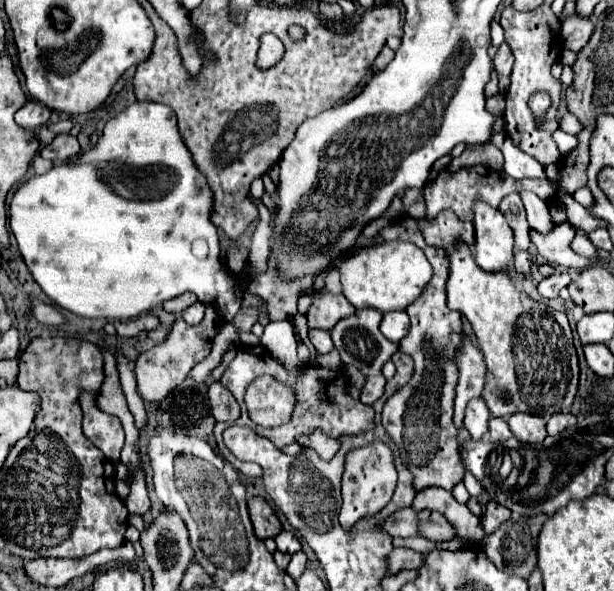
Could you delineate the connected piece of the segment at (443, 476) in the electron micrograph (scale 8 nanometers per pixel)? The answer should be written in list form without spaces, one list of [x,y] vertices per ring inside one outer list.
[[[413,217],[391,223],[387,229],[381,231],[381,237],[385,241],[403,239],[417,245],[425,253],[425,257],[429,259],[435,271],[433,279],[423,289],[423,293],[405,309],[411,319],[411,329],[407,337],[399,341],[399,351],[411,355],[411,359],[415,361],[413,381],[409,381],[409,385],[405,385],[401,393],[395,393],[393,397],[387,399],[381,413],[381,421],[391,441],[399,447],[403,463],[413,475],[415,493],[427,487],[443,487],[451,491],[463,479],[465,469],[461,469],[461,459],[457,457],[457,445],[459,445],[457,429],[453,427],[451,421],[453,389],[457,383],[457,367],[453,365],[451,355],[461,343],[463,327],[461,327],[461,313],[451,311],[447,307],[445,283],[449,279],[449,259],[445,251],[425,243],[423,235],[419,233],[419,221]]]

